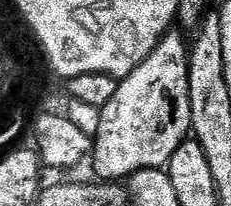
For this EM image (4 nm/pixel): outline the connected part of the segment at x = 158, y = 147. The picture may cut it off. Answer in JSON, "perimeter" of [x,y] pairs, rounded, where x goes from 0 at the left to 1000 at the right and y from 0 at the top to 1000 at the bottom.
{"perimeter":[[[745,146],[550,369],[515,388],[506,456],[442,529],[433,607],[403,665],[411,835],[433,879],[532,883],[593,825],[719,820],[766,748],[766,709],[814,675],[827,641],[818,534],[814,199],[797,160]]]}

